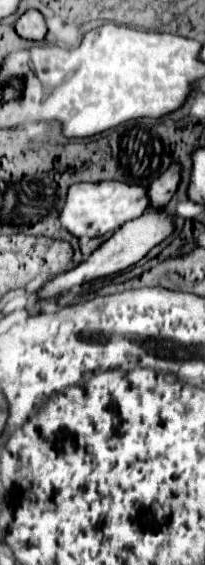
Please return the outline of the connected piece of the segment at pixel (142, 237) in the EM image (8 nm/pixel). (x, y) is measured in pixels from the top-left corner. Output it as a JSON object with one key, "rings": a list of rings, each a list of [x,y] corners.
{"rings":[[[148,210],[144,212],[140,218],[136,220],[130,220],[126,222],[124,226],[120,226],[100,248],[96,248],[90,258],[82,264],[78,264],[76,268],[64,272],[64,274],[58,274],[58,276],[52,276],[50,280],[46,280],[38,292],[36,292],[36,300],[48,300],[48,298],[58,298],[62,296],[64,292],[72,290],[74,286],[82,286],[86,282],[92,282],[96,278],[102,278],[102,276],[108,276],[108,274],[114,274],[114,272],[122,272],[130,266],[134,266],[138,260],[142,260],[156,244],[160,244],[164,238],[168,238],[172,234],[174,226],[172,226],[172,220],[168,216],[166,210]]]}

